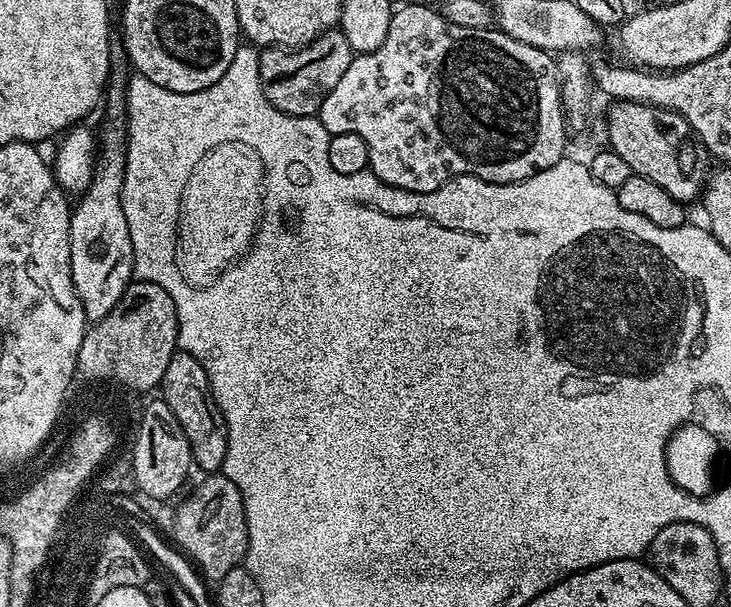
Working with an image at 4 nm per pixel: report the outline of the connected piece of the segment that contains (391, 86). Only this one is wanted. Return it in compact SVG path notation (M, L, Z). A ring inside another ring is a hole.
M408 4L405 8L397 7L393 11L390 30L386 33L386 42L382 42L382 46L378 46L378 50L373 52L353 55L350 66L346 66L346 74L342 74L338 86L334 86L330 94L326 94L318 118L331 135L358 134L358 138L366 142L368 167L371 172L382 182L407 192L439 192L447 180L457 178L475 178L491 184L522 182L554 166L566 156L564 152L566 129L553 53L544 52L534 46L526 46L526 42L518 42L518 38L510 38L504 32L492 28L466 30L463 26L454 26L454 22L447 20L435 7L427 8L424 4Z

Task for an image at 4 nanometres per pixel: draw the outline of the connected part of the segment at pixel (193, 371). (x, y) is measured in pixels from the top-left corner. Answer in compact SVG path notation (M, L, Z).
M177 350L173 357L170 358L170 364L161 378L158 392L166 402L166 406L170 406L170 410L174 410L174 418L178 418L178 426L182 426L182 430L186 434L186 442L190 442L193 465L197 469L201 468L201 473L204 474L219 473L224 467L224 459L226 458L228 431L224 425L224 415L216 409L216 403L212 401L212 391L208 385L208 375L204 367L198 362L198 358Z

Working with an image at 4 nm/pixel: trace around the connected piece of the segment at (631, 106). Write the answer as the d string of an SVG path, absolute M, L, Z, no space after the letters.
M622 100L611 105L608 112L607 147L618 153L630 166L633 176L650 178L675 200L689 202L701 195L706 183L705 173L696 172L698 140L692 128L676 112Z

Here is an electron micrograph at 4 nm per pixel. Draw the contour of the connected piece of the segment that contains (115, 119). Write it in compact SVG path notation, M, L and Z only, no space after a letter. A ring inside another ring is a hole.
M113 71L106 85L106 99L103 101L104 125L98 128L98 151L96 167L92 169L90 186L75 201L70 218L70 270L72 281L76 287L78 298L82 302L85 321L95 322L111 314L114 306L122 298L123 292L134 280L132 263L134 262L134 246L130 242L130 226L126 226L126 214L122 214L122 186L126 174L126 158L128 157L128 118L124 103L126 87L125 73Z

